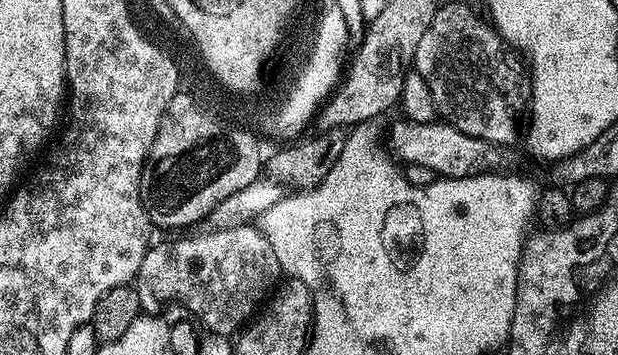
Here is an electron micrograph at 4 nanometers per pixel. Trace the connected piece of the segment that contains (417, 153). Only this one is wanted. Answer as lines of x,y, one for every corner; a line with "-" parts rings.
400,120
389,130
389,146
392,157
398,163
423,165
442,178
472,179
472,174
480,170
488,171
499,154
498,147
492,142
484,142
475,136
467,136
467,132
459,132
450,122
434,120
432,122
410,122

